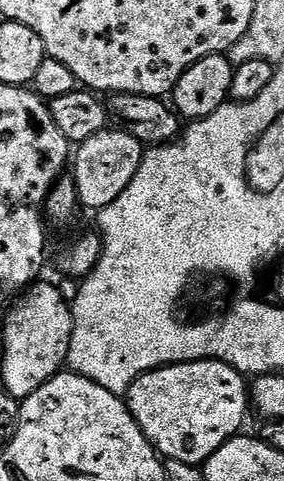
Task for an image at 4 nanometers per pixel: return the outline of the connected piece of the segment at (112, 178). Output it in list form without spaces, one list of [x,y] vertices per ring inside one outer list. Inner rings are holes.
[[[106,129],[83,140],[76,148],[71,163],[71,178],[77,187],[77,197],[82,208],[100,209],[111,205],[131,185],[135,173],[141,164],[143,144],[132,135],[129,129],[113,131]]]

